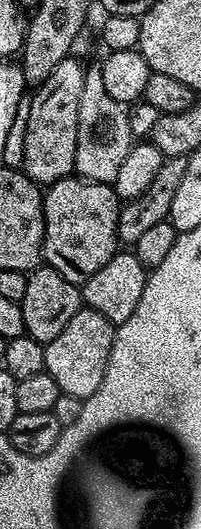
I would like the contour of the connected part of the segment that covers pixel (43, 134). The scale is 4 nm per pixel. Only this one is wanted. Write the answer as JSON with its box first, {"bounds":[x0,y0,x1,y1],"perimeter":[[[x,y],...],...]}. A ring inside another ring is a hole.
{"bounds":[22,57,85,185],"perimeter":[[[69,57],[54,65],[54,73],[46,77],[31,96],[29,120],[26,121],[25,157],[22,170],[38,185],[56,183],[73,174],[75,145],[78,137],[79,98],[82,95],[85,64]]]}

